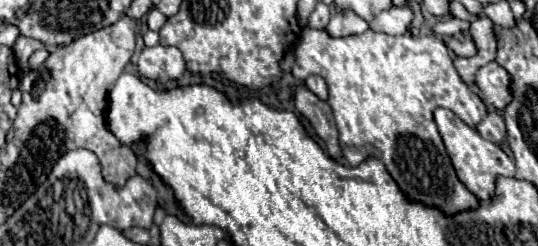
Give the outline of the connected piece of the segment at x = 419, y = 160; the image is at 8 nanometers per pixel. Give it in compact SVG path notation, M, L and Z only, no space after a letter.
M304 28L294 52L296 52L296 64L292 68L294 78L304 80L310 74L318 74L328 84L330 90L328 104L334 110L334 120L340 134L340 148L348 166L358 166L370 156L374 156L386 166L388 174L394 178L394 182L410 202L432 206L446 216L478 208L478 198L458 180L454 172L454 166L442 144L432 114L436 108L446 108L452 110L456 116L462 116L462 122L466 122L470 128L476 128L488 110L480 96L474 94L460 80L442 38L434 34L416 38L412 38L410 34L390 36L374 30L366 30L364 34L358 36L332 38L324 30Z

